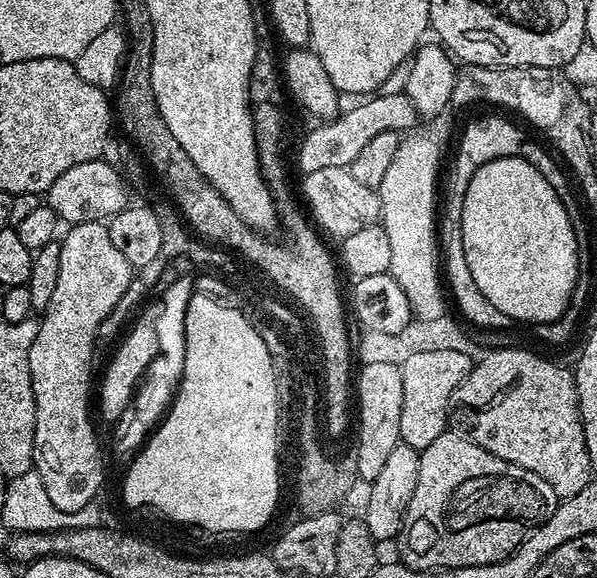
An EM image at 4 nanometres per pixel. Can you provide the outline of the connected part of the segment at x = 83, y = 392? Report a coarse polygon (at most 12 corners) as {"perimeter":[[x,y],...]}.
{"perimeter":[[107,224],[63,234],[30,347],[34,471],[58,511],[97,500],[100,324],[134,279]]}

